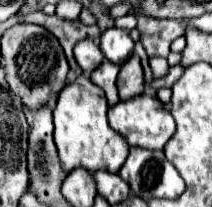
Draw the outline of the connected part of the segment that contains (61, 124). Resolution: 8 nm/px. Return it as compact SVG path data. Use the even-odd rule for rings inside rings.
M78 76L72 84L66 84L58 96L58 104L54 108L54 142L58 148L60 162L66 172L74 168L88 168L90 172L108 170L118 172L128 156L128 142L122 134L108 126L108 104L104 90L92 84L88 76Z

